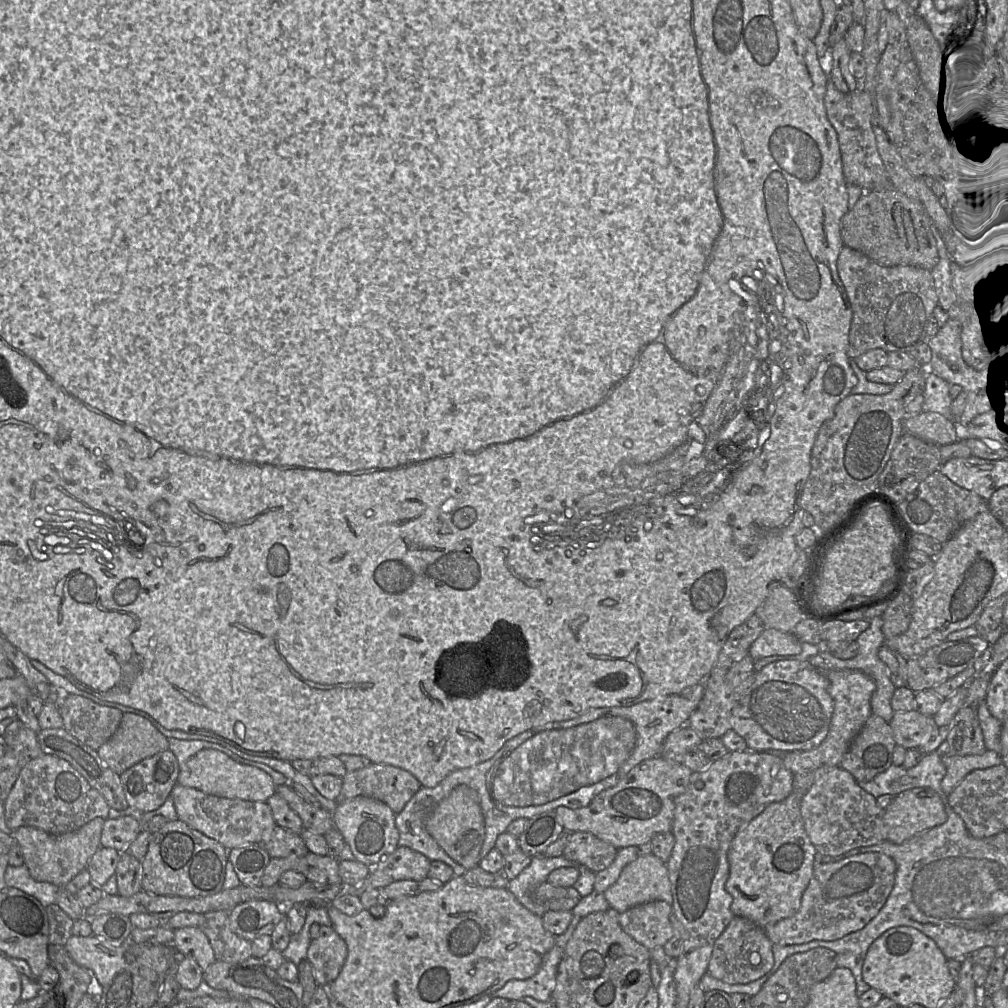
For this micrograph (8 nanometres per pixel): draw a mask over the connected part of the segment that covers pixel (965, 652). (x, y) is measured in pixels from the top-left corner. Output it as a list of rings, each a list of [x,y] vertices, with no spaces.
[[[972,636],[956,641],[943,641],[927,650],[923,655],[908,659],[907,686],[916,693],[934,689],[973,666],[989,646],[990,643],[981,636]]]

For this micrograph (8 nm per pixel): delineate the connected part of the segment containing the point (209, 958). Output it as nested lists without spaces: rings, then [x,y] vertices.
[[[199,927],[174,930],[172,947],[177,955],[194,958],[203,972],[216,961],[209,940]]]

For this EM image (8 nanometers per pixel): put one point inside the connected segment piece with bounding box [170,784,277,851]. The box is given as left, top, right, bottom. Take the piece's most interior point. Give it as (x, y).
(234, 823)

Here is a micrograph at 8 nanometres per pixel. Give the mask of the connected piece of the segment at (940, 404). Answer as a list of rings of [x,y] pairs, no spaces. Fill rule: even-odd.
[[[927,371],[926,383],[922,392],[924,401],[921,407],[922,412],[936,412],[944,417],[954,420],[951,413],[953,400],[950,397],[951,384],[946,380]]]

